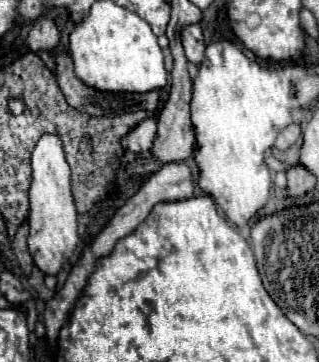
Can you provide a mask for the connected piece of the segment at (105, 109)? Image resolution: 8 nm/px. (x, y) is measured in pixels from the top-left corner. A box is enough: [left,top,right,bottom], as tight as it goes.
[55,54,159,116]

